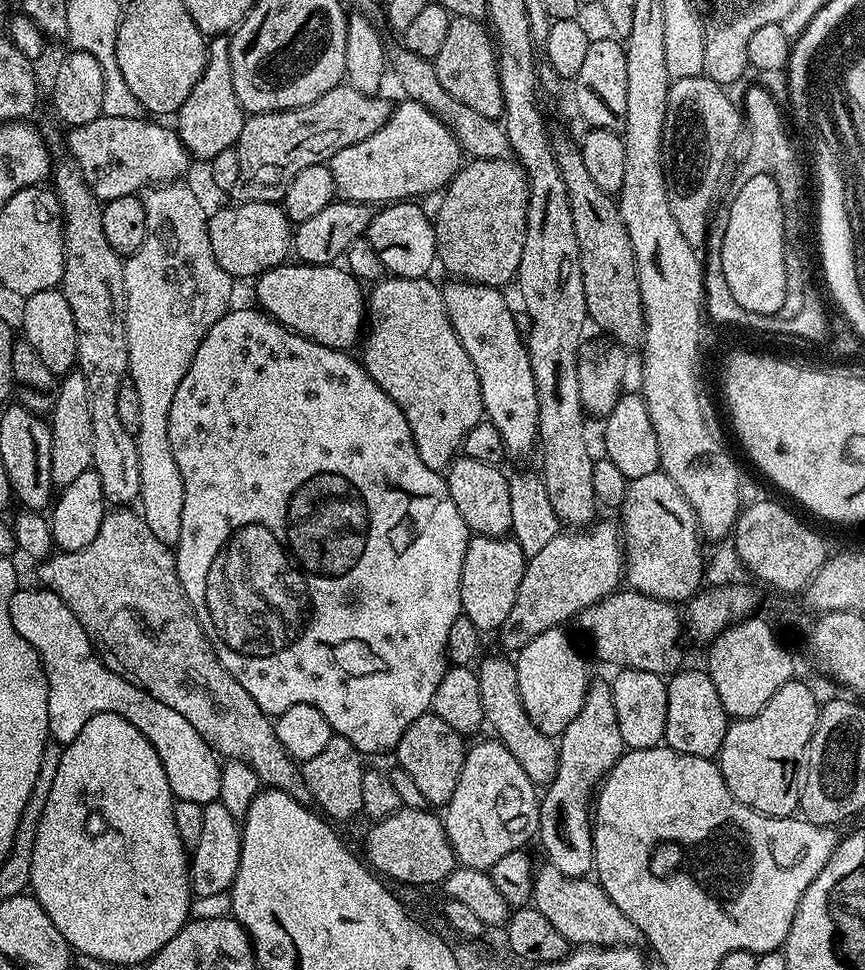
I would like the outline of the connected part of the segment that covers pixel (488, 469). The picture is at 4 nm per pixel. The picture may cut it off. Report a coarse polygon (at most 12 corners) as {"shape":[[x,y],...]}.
{"shape":[[463,454],[450,498],[469,533],[511,533],[509,477]]}

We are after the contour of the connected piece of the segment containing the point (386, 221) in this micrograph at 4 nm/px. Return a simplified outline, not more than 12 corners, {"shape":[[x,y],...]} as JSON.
{"shape":[[416,202],[373,215],[366,238],[393,276],[437,263],[433,221]]}

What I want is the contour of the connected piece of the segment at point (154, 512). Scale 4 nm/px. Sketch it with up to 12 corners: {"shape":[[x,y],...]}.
{"shape":[[184,182],[143,189],[124,260],[146,526],[175,546],[170,402],[234,278]]}

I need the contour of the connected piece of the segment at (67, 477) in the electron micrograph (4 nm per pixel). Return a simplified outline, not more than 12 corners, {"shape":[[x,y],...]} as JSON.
{"shape":[[86,378],[59,381],[50,474],[64,489],[89,471],[94,422]]}

